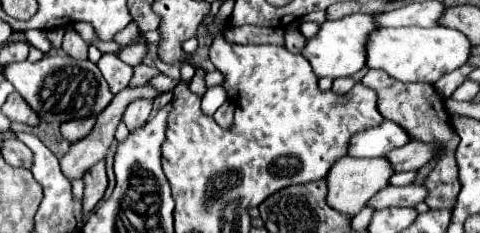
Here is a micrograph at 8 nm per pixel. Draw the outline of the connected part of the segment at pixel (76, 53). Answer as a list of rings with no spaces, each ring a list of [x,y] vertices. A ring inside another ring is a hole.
[[[70,29],[70,31],[64,35],[62,51],[64,51],[66,55],[70,55],[72,59],[88,59],[88,45],[86,45],[86,41],[84,41],[74,29]]]

